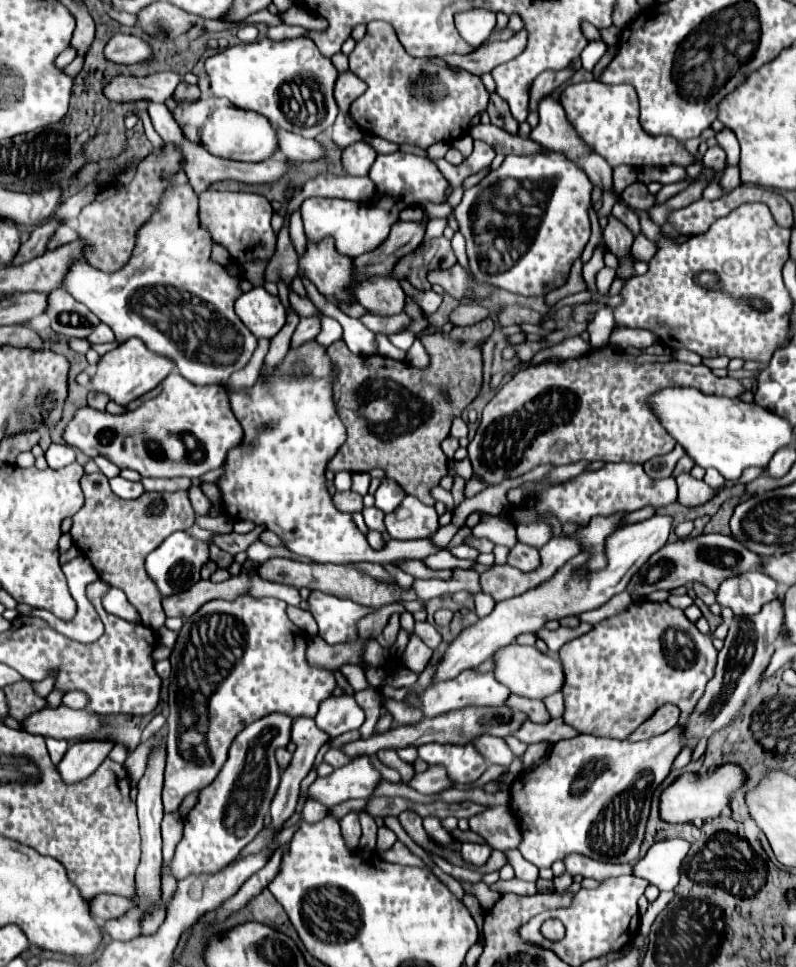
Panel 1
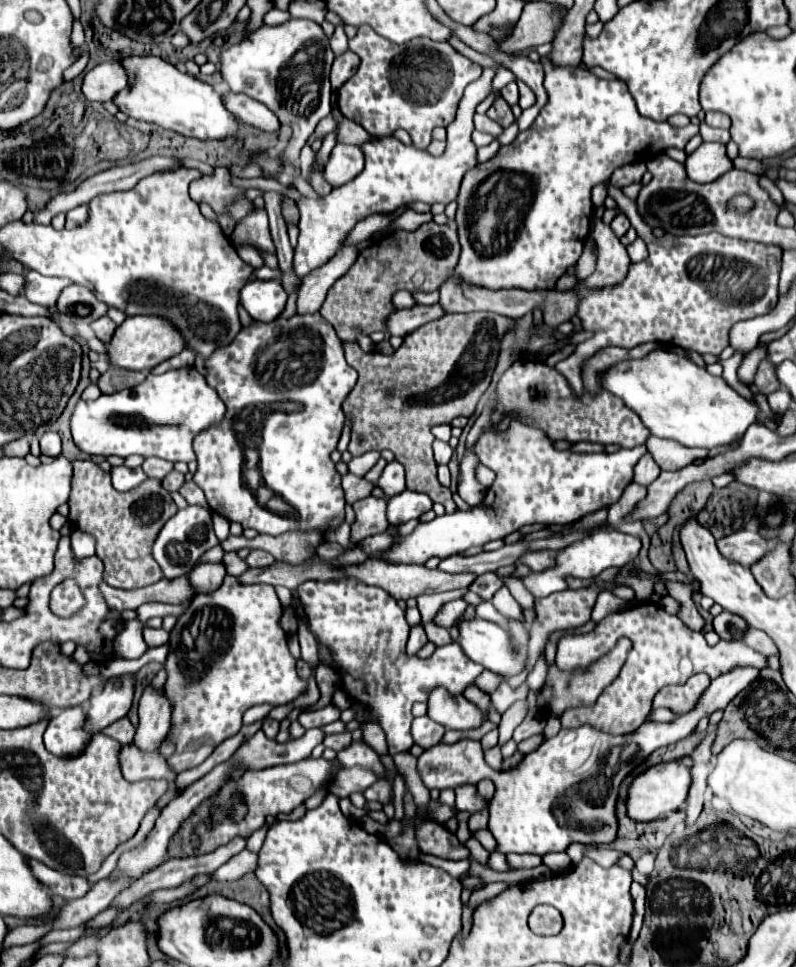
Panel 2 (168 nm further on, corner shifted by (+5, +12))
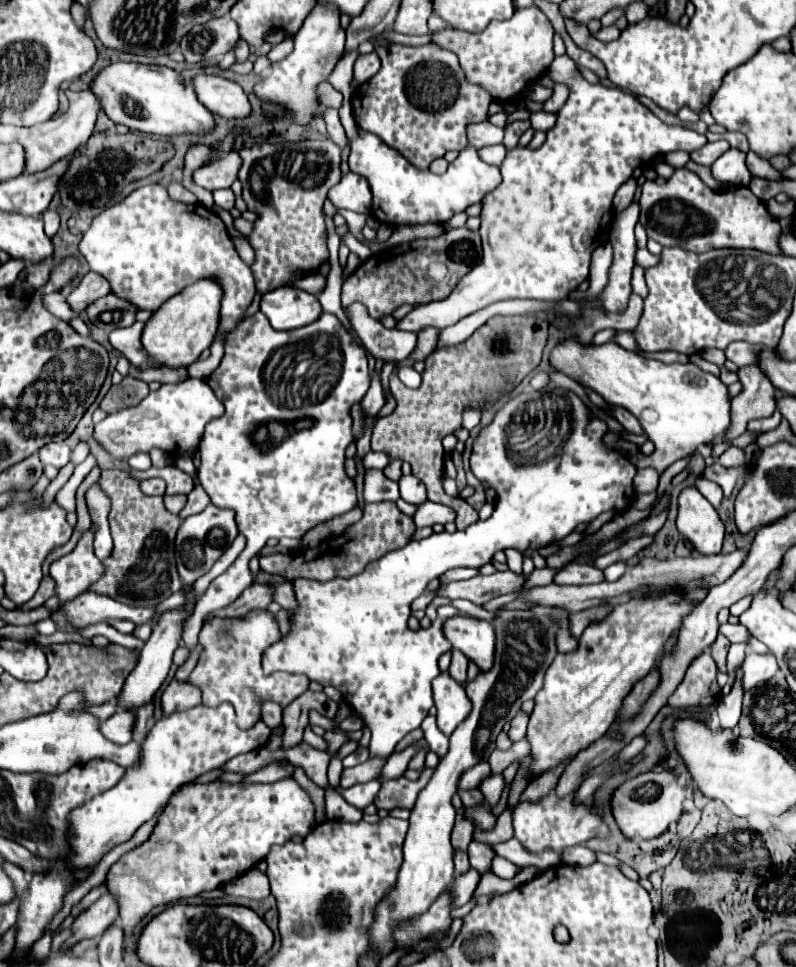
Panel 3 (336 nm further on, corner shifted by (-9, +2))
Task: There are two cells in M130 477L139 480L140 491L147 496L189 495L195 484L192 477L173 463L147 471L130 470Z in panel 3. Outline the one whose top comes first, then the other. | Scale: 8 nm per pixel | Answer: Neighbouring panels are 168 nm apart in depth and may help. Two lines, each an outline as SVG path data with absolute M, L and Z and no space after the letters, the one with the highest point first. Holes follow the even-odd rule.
M173 463L163 468L151 466L147 471L130 470L129 475L133 479L139 480L139 482L148 478L162 478L167 484L165 496L181 494L187 496L191 494L195 487L192 477L178 469Z
M148 478L139 482L140 491L147 496L165 496L166 486L162 478Z

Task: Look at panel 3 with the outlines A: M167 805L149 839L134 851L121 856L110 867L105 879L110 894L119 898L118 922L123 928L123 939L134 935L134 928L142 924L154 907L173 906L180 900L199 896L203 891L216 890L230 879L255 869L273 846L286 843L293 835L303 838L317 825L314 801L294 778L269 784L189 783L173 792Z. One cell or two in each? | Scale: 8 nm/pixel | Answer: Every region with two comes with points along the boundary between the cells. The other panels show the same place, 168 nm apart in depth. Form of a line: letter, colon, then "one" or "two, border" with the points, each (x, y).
A: one

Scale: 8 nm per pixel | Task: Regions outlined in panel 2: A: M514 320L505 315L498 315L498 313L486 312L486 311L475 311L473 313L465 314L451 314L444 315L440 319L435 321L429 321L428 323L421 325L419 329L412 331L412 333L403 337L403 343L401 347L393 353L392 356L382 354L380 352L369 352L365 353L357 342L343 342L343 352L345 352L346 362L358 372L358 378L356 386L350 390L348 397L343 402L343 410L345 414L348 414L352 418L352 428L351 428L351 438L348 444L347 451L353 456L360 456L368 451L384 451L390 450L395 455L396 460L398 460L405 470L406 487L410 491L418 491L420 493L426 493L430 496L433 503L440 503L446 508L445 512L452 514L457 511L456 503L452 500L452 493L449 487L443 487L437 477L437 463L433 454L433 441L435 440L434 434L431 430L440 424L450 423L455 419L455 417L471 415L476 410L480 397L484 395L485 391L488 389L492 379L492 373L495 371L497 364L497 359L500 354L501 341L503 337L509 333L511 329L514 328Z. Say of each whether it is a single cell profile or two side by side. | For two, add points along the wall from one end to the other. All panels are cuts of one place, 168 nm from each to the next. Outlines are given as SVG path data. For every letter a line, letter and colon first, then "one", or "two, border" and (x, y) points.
A: one

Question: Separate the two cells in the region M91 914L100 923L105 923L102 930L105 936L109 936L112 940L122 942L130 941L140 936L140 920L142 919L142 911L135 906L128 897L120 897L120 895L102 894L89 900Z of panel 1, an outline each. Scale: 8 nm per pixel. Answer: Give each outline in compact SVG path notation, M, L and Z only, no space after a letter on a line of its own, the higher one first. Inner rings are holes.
M102 894L89 900L91 914L100 923L106 923L110 919L119 919L127 914L127 911L133 910L135 904L128 897L120 895Z
M135 906L133 910L127 911L127 914L123 915L122 918L106 921L102 930L105 936L111 937L112 940L130 941L140 936L141 919L142 911L138 906Z

